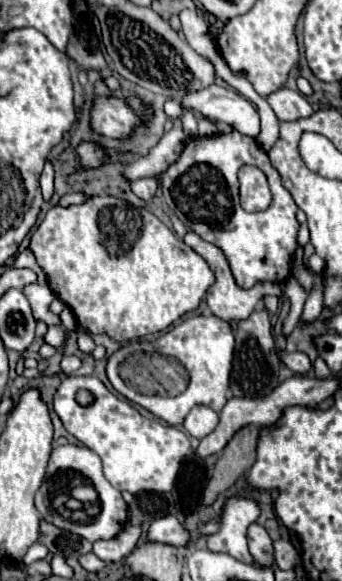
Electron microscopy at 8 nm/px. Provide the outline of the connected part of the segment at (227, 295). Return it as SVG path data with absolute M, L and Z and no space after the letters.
M187 230L187 234L183 236L183 240L185 240L185 244L187 246L191 246L207 264L209 264L209 268L213 270L213 274L215 274L215 284L207 290L207 304L209 304L209 308L211 308L211 312L217 316L217 318L221 318L221 320L225 320L225 322L233 322L233 320L243 320L243 318L247 318L253 310L255 310L255 306L259 304L259 300L263 298L263 296L269 296L269 294L275 294L275 296L281 296L281 288L279 288L279 284L273 284L273 282L265 282L265 284L255 284L251 290L245 290L245 288L239 288L237 284L235 284L235 278L233 278L233 274L231 274L231 270L229 270L229 264L227 264L227 258L225 258L225 254L215 246L215 244L211 244L211 242L205 242L201 236L197 236L195 232L191 232L191 230Z

